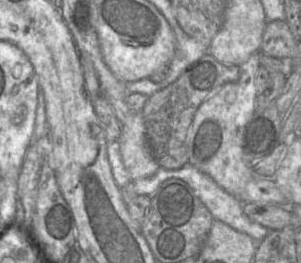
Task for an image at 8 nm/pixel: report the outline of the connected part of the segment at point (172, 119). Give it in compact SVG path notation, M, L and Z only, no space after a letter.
M207 53L189 66L175 82L148 98L141 113L148 147L160 167L176 170L188 163L188 129L195 112L214 89L236 82L239 77L239 66L220 63Z

